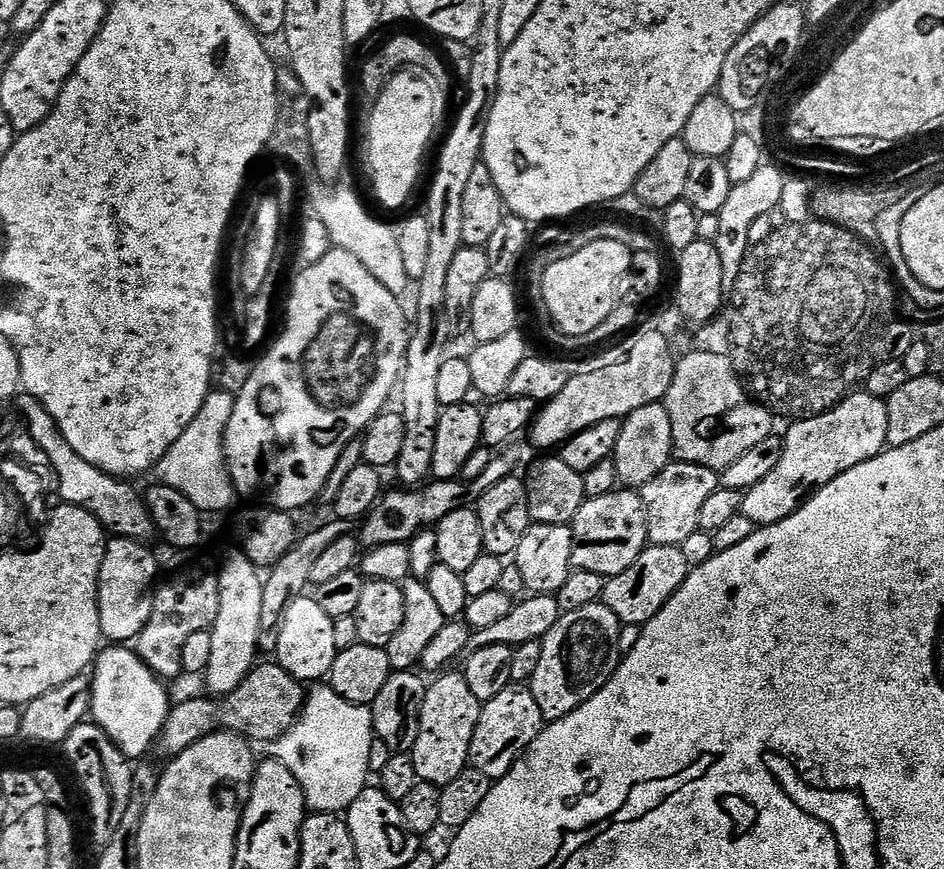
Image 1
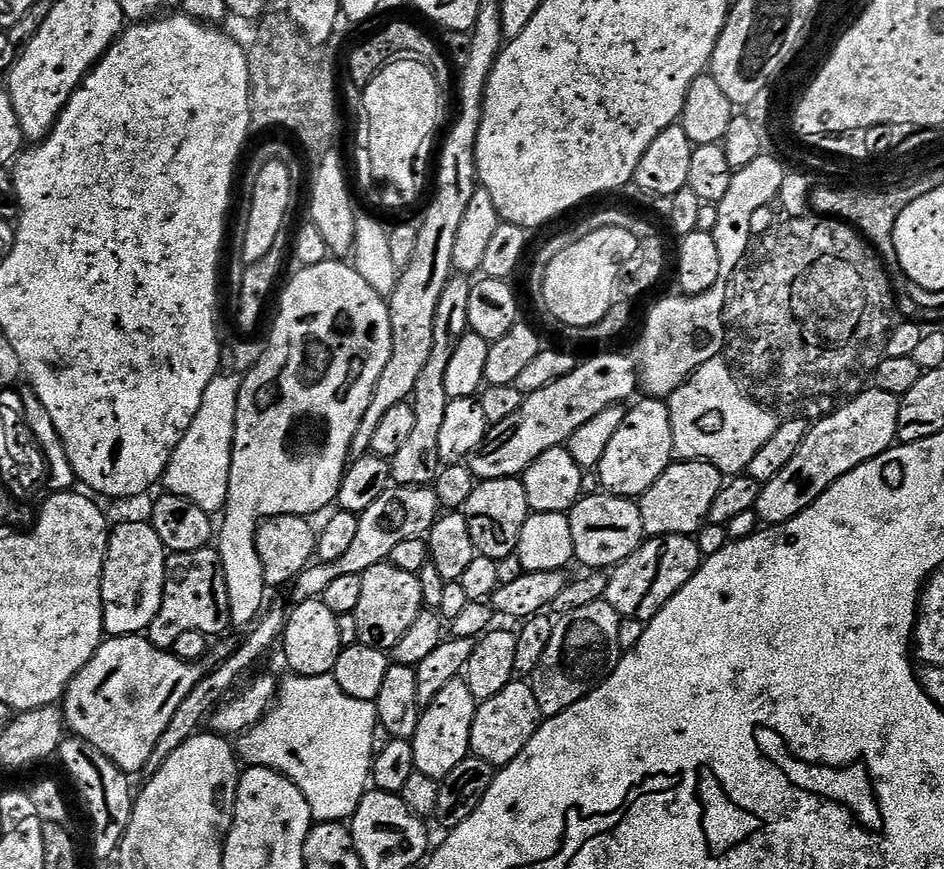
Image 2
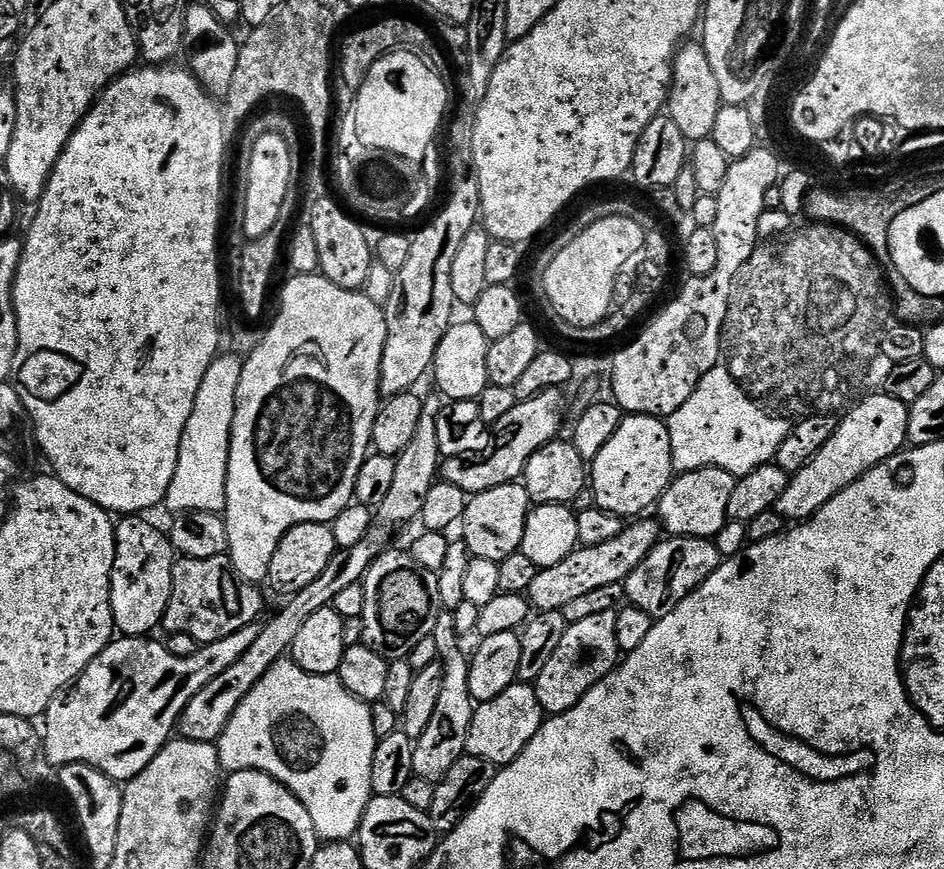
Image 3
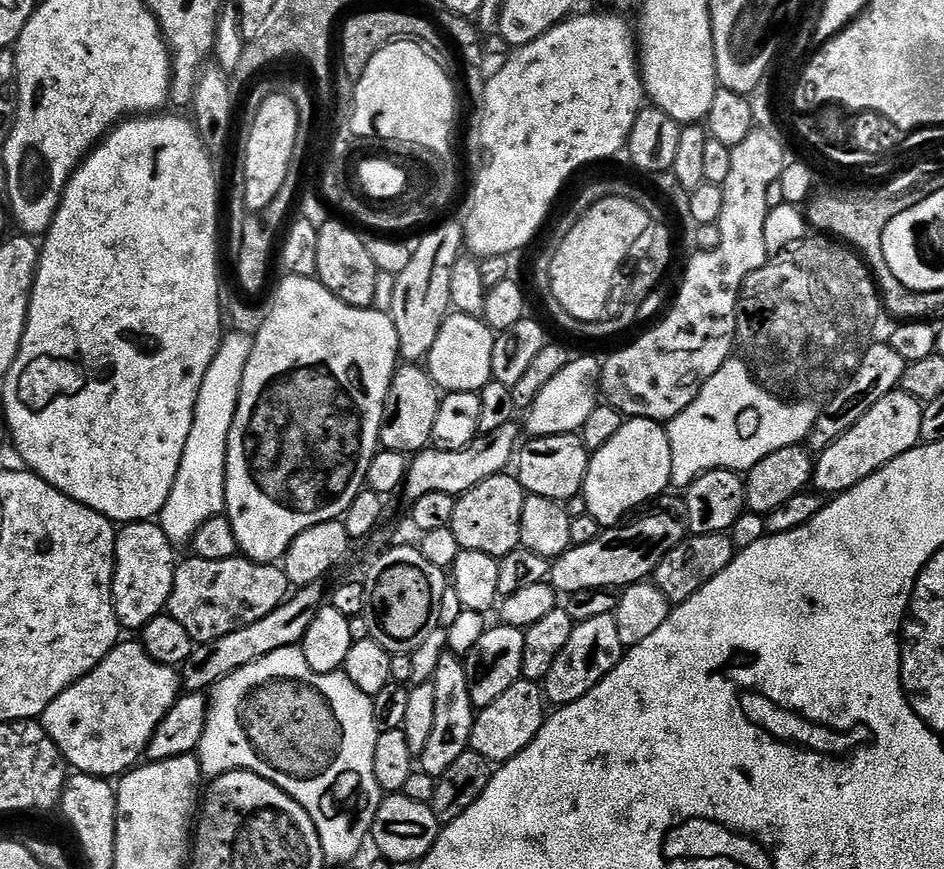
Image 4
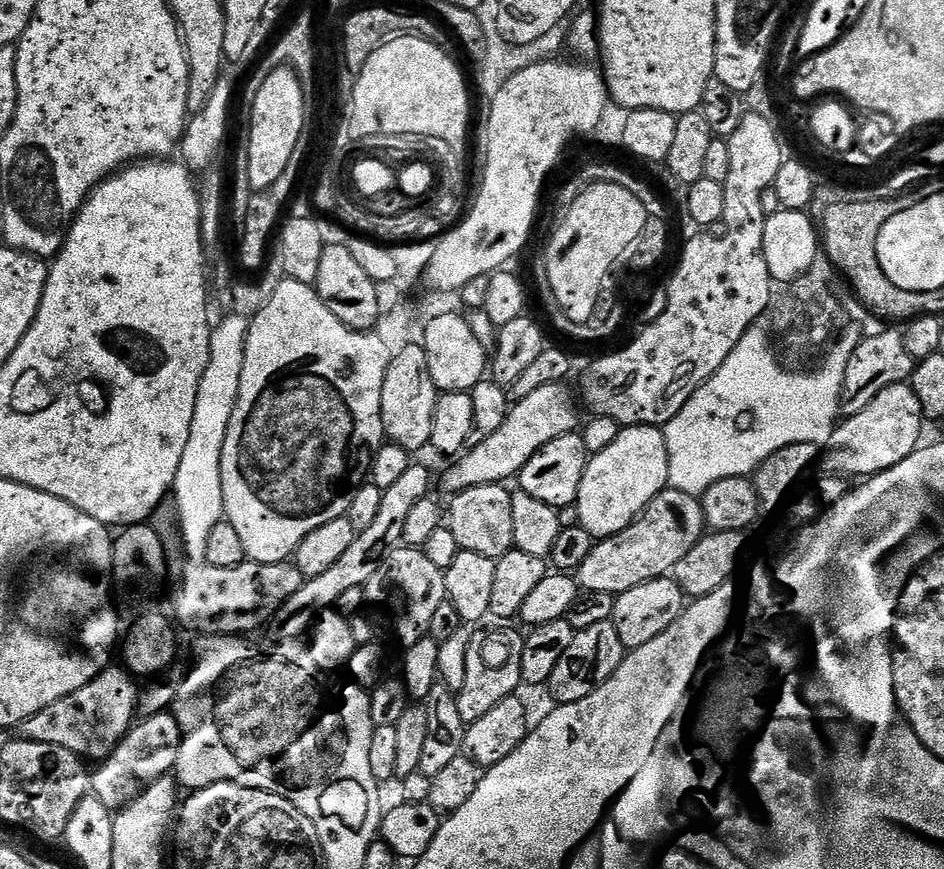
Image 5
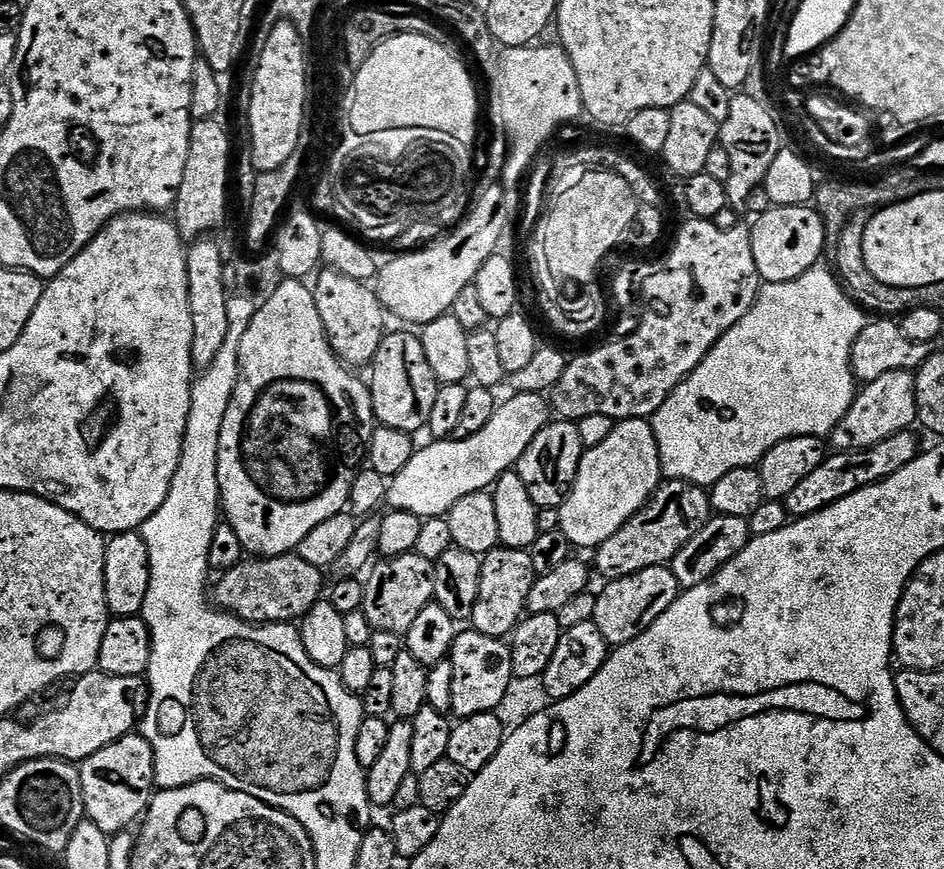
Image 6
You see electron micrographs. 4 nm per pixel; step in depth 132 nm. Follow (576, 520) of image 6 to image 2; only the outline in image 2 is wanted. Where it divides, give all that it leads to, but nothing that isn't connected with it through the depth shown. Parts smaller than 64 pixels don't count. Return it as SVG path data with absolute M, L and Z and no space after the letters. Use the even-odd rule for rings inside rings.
M651 398L641 401L641 404L633 403L633 408L629 407L625 411L622 426L618 426L610 446L606 446L606 454L602 454L598 475L599 487L605 493L638 498L643 492L650 490L650 486L654 486L654 482L658 482L669 464L673 463L672 427L667 403Z

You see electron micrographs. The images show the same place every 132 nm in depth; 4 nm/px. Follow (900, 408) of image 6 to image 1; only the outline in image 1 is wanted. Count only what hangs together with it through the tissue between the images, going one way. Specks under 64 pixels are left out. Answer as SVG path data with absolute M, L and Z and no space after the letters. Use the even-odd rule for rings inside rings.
M856 390L845 396L830 411L808 419L797 419L788 425L788 433L783 433L782 436L784 449L778 466L774 466L774 471L767 478L762 478L758 486L743 493L740 501L742 515L750 518L750 522L757 526L782 522L790 514L797 512L813 492L825 488L830 482L834 482L834 478L846 474L846 470L854 470L854 466L872 460L885 451L888 442L888 405L877 396L871 396L867 390Z

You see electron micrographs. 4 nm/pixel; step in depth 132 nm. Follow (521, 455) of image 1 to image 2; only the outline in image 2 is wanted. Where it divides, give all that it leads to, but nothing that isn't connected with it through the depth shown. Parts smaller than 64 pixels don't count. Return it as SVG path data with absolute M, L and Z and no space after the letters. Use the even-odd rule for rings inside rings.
M390 486L364 512L359 513L358 534L354 534L353 544L346 554L329 564L313 562L292 581L293 605L323 597L326 586L331 586L338 578L360 576L370 566L385 563L394 554L394 546L402 542L421 539L438 519L441 506L435 491L428 486Z

